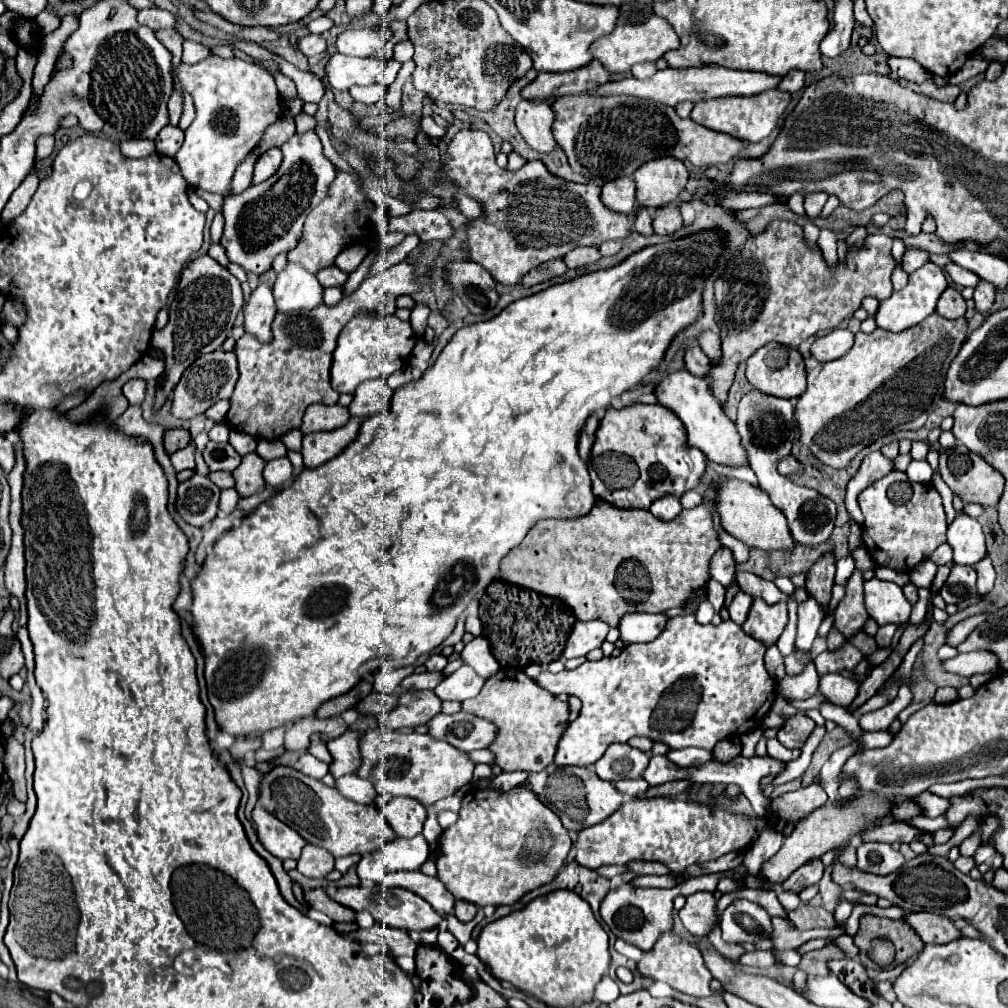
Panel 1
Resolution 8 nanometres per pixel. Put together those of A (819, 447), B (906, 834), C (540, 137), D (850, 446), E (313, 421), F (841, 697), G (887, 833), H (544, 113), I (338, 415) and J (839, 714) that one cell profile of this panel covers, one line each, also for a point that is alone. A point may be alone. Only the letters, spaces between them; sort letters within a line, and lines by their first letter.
A D
B G
C H
E I
F
J

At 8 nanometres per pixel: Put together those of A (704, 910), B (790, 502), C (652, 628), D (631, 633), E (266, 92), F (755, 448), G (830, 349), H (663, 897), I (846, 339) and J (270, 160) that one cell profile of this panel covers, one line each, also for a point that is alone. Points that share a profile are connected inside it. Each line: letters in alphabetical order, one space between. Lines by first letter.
A
B F
C D
E
G I
H
J

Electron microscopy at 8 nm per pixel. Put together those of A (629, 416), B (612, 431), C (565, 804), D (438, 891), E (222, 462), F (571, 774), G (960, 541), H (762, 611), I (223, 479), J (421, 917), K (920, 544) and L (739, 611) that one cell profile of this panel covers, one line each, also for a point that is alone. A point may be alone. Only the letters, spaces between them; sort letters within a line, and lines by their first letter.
A B
C F
D
E
G
H
I
J
K
L

